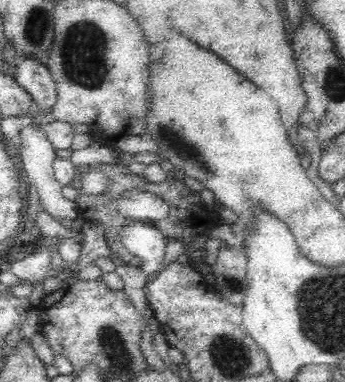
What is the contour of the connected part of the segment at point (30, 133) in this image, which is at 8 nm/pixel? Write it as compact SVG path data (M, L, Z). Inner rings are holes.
M25 127L25 129L21 131L16 146L21 147L20 155L25 173L25 182L35 187L41 210L51 215L51 217L60 223L63 219L69 219L71 221L77 219L79 216L78 205L75 200L69 200L63 196L62 189L64 186L61 185L54 176L53 162L56 157L55 154L53 154L54 149L46 135L35 127Z

